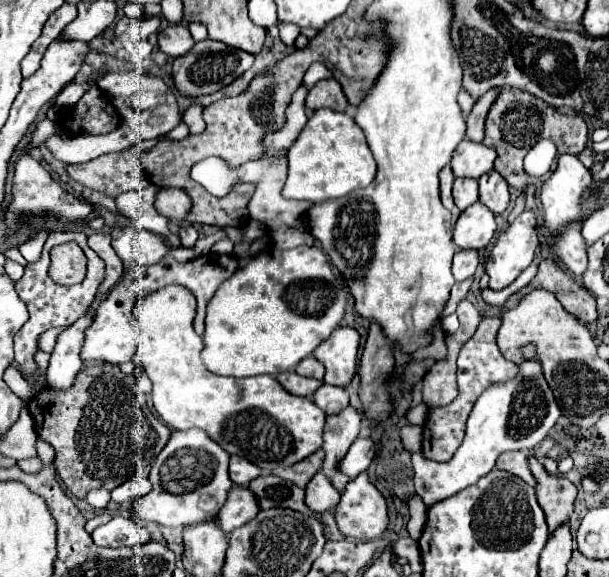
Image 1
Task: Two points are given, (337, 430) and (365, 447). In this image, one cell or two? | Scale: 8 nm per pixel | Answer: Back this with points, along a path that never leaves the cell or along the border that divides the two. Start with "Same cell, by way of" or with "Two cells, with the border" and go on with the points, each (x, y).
Two cells, with the border (348, 480), (342, 473), (339, 473), (336, 464), (339, 462), (339, 459), (343, 458), (343, 455), (346, 455), (350, 446), (359, 438)

